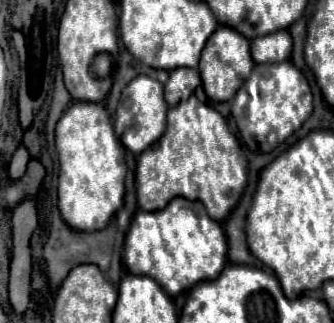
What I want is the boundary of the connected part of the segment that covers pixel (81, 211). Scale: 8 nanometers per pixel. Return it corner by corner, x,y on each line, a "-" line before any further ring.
74,101
56,125
56,151
58,151
58,161
60,161
58,207
60,207
60,213
62,213
62,219
72,229
80,229
80,231
104,229
108,225
110,217
122,207
124,177
126,177
124,147
114,135
114,127
112,127
112,121
110,121
106,109
100,103

